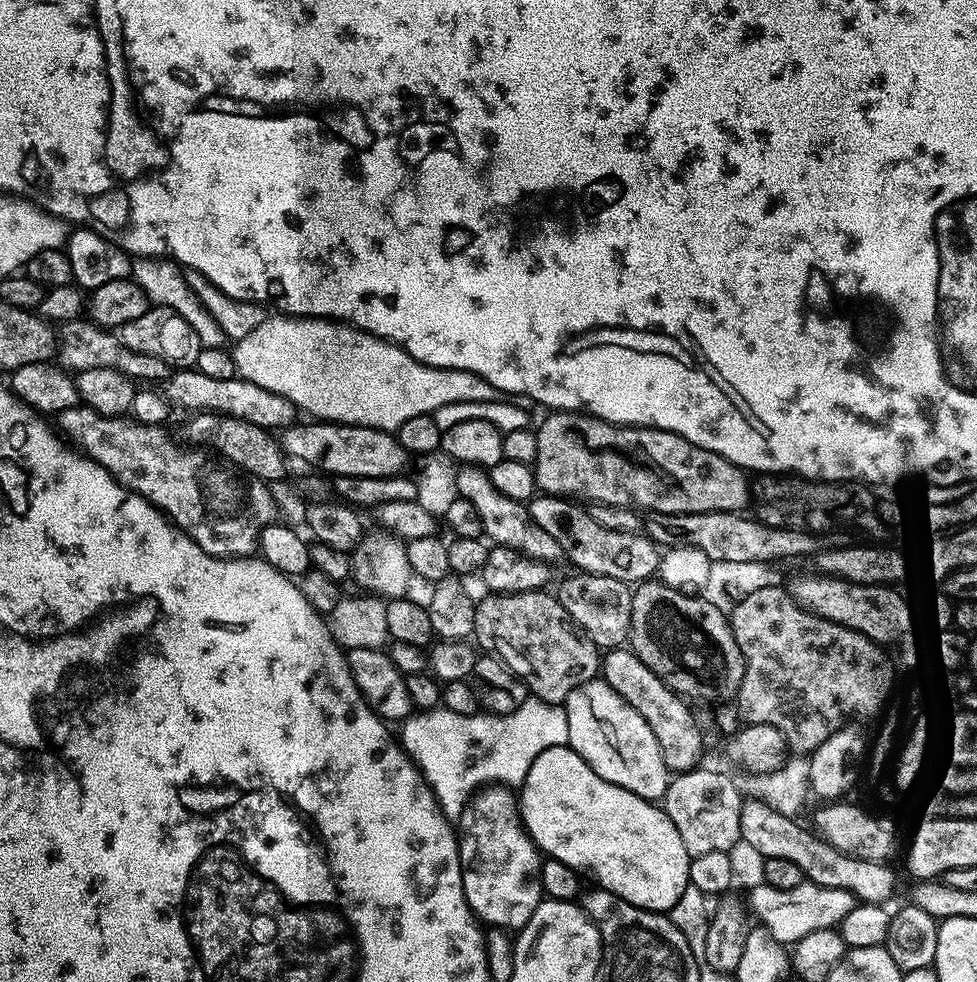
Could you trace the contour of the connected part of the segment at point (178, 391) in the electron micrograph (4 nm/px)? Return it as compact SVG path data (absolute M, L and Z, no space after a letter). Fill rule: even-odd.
M180 370L166 382L166 399L169 405L193 408L193 413L214 412L221 416L233 416L250 422L259 428L283 430L292 427L298 420L298 409L284 396L274 394L262 386L254 386L249 380L218 380L206 378L195 370Z

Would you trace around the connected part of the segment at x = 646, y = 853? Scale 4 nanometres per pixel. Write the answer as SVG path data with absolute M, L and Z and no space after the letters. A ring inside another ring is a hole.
M567 744L550 746L550 750L542 750L534 758L524 783L519 785L518 803L528 836L547 859L562 862L581 873L589 872L599 887L647 912L668 914L683 900L692 861L685 853L678 826L670 822L663 807L594 774L592 767Z

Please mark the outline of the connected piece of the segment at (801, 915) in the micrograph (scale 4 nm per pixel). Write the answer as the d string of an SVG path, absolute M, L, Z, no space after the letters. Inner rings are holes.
M760 882L752 892L750 908L756 911L759 923L779 944L792 946L797 940L805 938L811 931L835 929L840 921L850 914L854 906L852 893L838 888L819 888L816 884L805 882L794 886L794 890L778 890Z

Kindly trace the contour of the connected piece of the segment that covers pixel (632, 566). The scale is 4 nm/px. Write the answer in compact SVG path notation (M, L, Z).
M537 494L526 504L528 516L534 518L534 522L538 522L538 526L542 526L542 530L546 530L546 534L550 534L550 538L554 538L554 542L558 542L563 559L565 561L568 559L576 567L573 569L590 576L605 576L606 578L614 578L625 582L644 581L657 571L657 545L651 542L644 534L607 529L606 526L599 525L598 522L594 521L588 511L583 507L580 509L576 504L579 503L563 496L550 496L547 494Z

